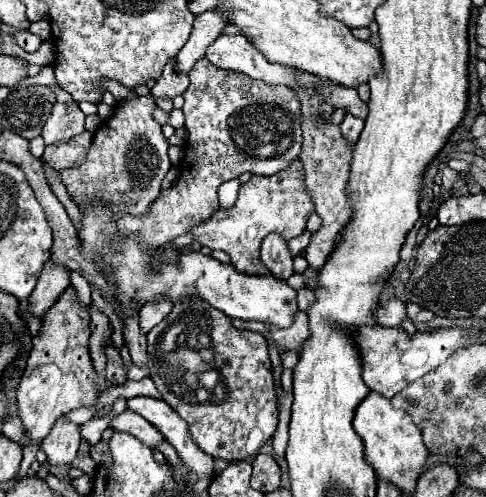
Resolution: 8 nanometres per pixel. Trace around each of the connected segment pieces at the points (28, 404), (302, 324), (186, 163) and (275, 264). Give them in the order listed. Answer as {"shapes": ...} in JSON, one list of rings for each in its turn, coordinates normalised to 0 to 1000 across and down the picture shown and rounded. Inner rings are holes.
{"shapes":[[[[142,575],[117,608],[88,632],[84,664],[68,676],[68,704],[56,740],[35,777],[39,841],[56,865],[56,893],[84,889],[113,845],[154,821],[200,821],[204,789],[195,789],[195,748],[183,716],[183,616],[163,604],[163,592]]],[[[607,628],[607,644],[595,660],[553,656],[553,684],[570,696],[574,708],[619,708],[623,688],[636,680],[636,636],[632,628]]],[[[426,117],[405,121],[397,141],[389,145],[389,177],[377,189],[381,197],[381,258],[385,258],[385,294],[381,318],[372,326],[372,348],[360,378],[335,380],[331,394],[315,406],[307,431],[298,435],[253,435],[241,443],[241,459],[253,479],[270,471],[286,471],[290,491],[307,503],[319,503],[335,491],[348,491],[364,475],[389,467],[393,455],[409,455],[430,443],[451,416],[449,378],[479,358],[492,358],[500,346],[558,354],[582,338],[591,338],[603,322],[611,322],[619,306],[619,221],[607,201],[607,185],[591,173],[558,173],[537,161],[516,161],[492,145],[451,141]]],[[[574,467],[545,475],[537,495],[537,523],[558,543],[558,551],[578,563],[591,563],[603,551],[603,515]]]]}

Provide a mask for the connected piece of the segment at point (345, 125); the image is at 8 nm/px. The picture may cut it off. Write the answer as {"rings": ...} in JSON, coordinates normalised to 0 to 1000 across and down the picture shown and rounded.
{"rings":[[[714,229],[710,241],[702,245],[702,270],[706,270],[718,286],[735,286],[743,262],[747,262],[747,241],[743,241],[743,237],[730,237],[730,233]]]}

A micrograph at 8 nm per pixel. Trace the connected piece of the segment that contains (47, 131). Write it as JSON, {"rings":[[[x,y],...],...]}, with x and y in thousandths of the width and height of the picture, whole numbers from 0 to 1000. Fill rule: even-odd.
{"rings":[[[113,209],[101,241],[88,254],[88,282],[93,290],[113,290],[126,282],[146,282],[150,274],[167,270],[175,245],[175,229],[163,221],[158,209]]]}

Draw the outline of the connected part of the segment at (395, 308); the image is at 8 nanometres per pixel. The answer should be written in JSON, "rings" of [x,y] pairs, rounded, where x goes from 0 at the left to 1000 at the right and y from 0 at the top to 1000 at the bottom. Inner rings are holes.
{"rings":[[[780,608],[767,632],[780,656],[805,656],[805,660],[821,660],[825,648],[837,640],[829,608]]]}

